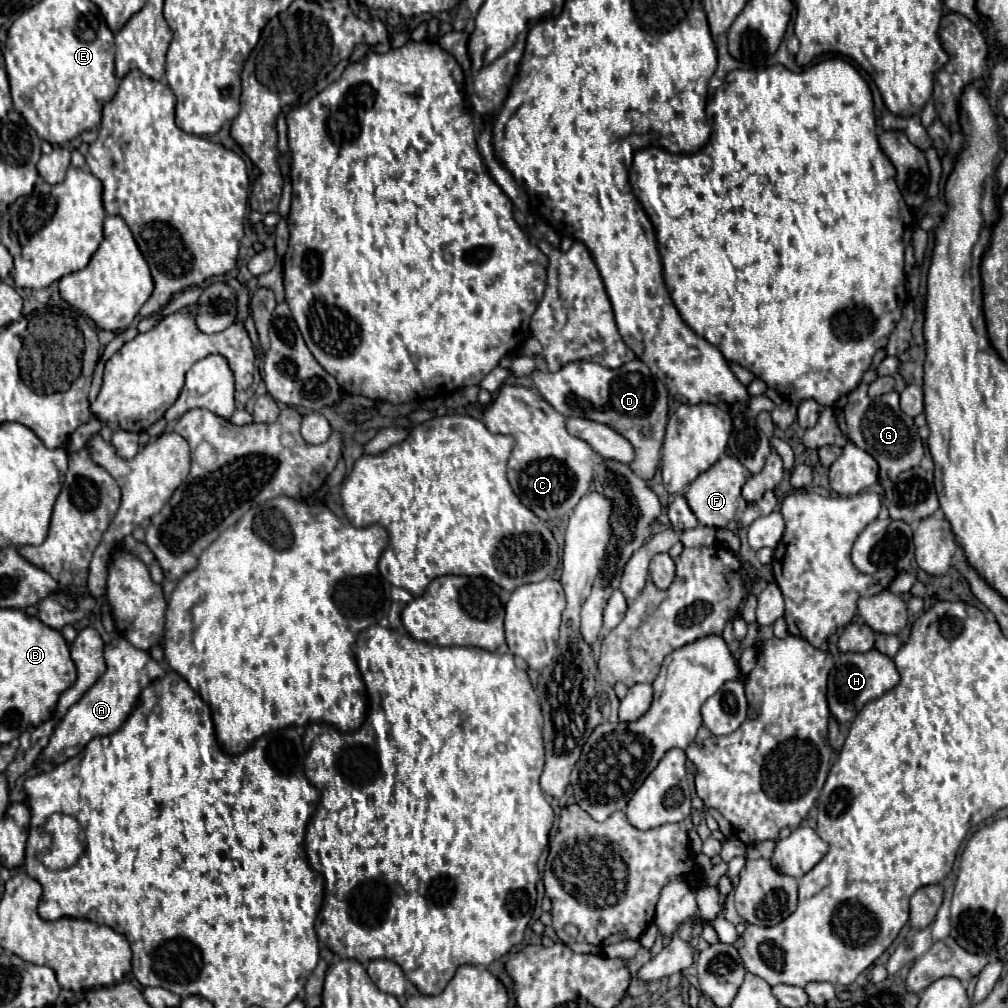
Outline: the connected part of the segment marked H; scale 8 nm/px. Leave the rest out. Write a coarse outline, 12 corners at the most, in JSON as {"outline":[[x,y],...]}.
{"outline":[[877,649],[839,653],[829,673],[829,709],[849,723],[897,683]]}

